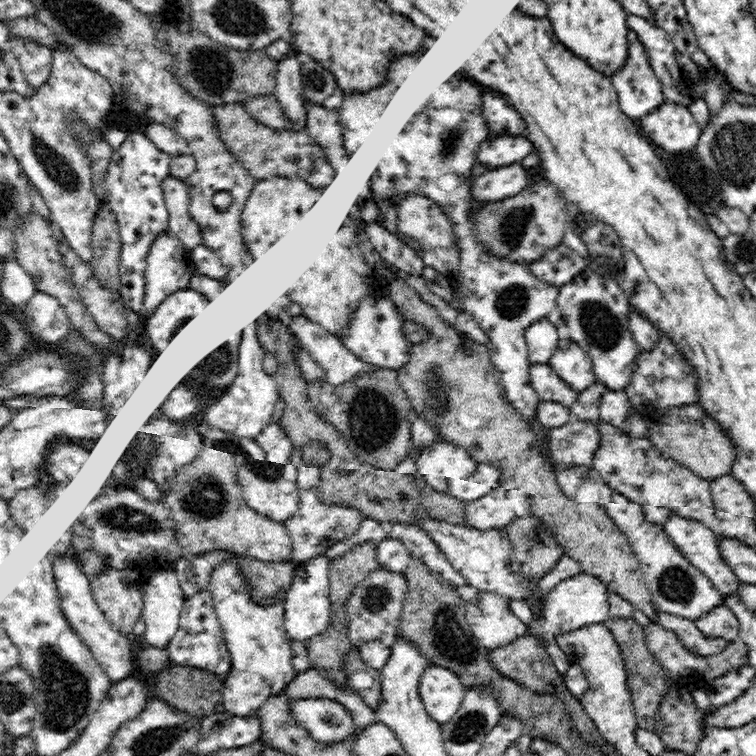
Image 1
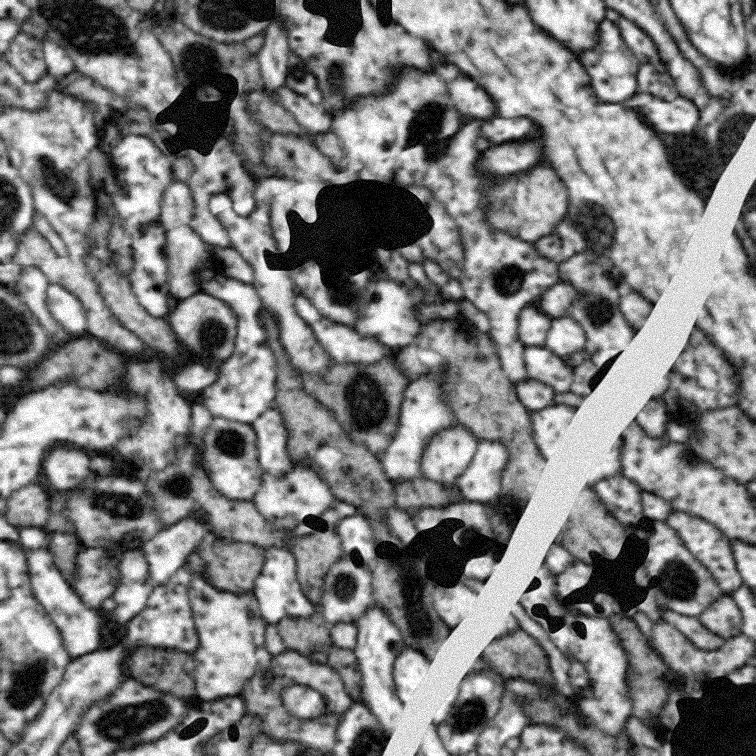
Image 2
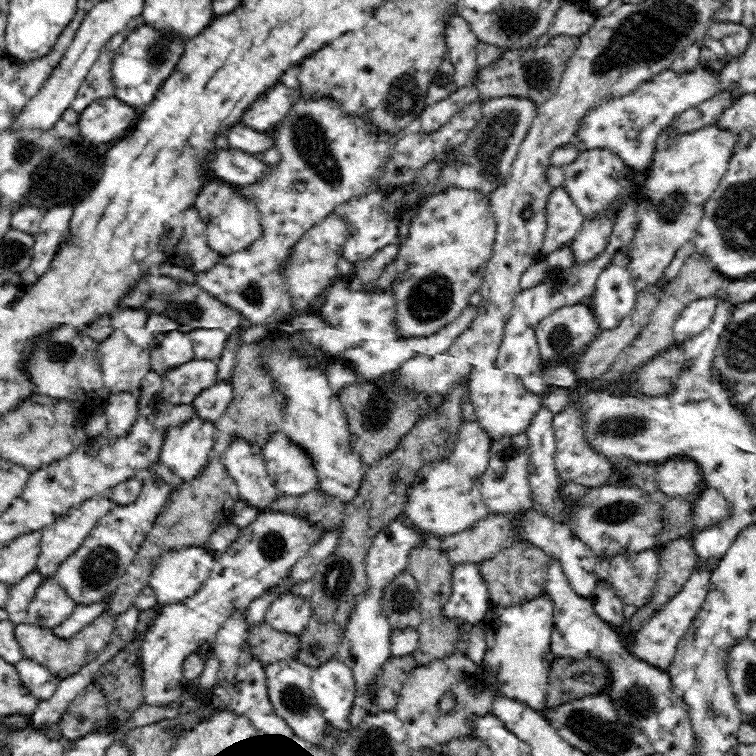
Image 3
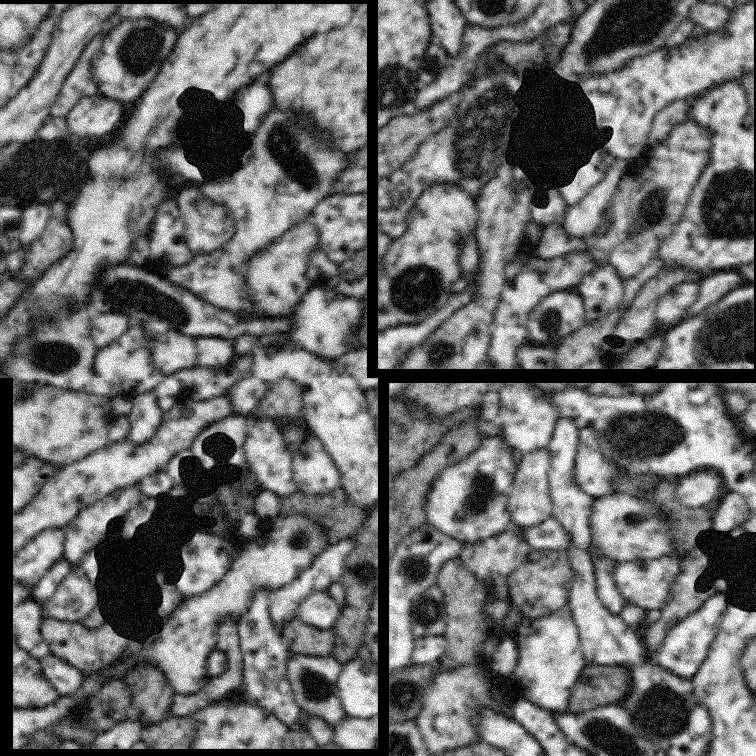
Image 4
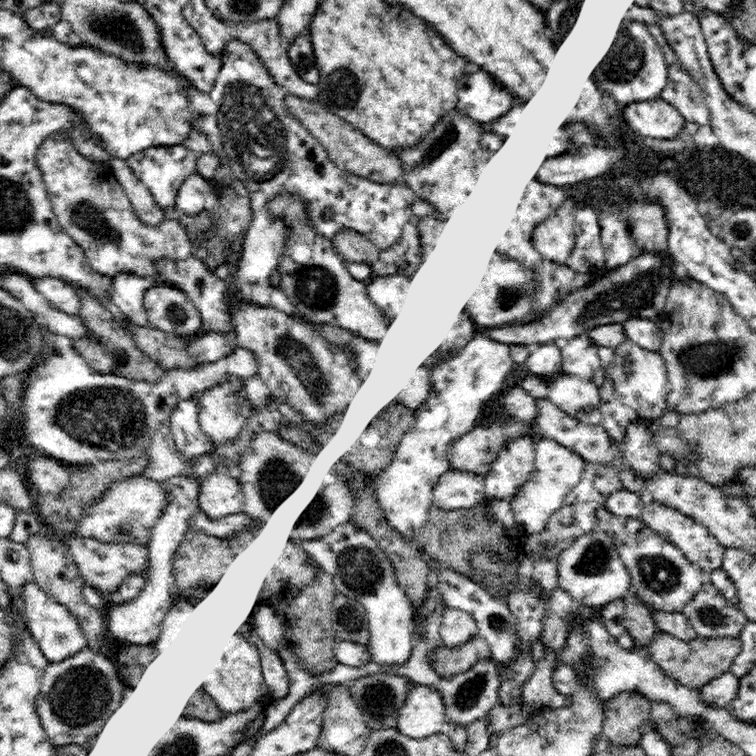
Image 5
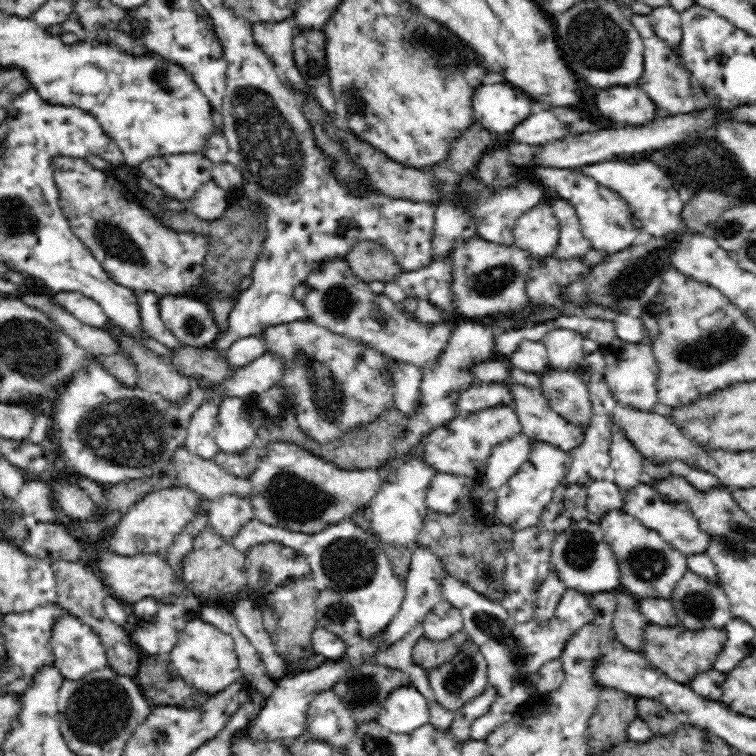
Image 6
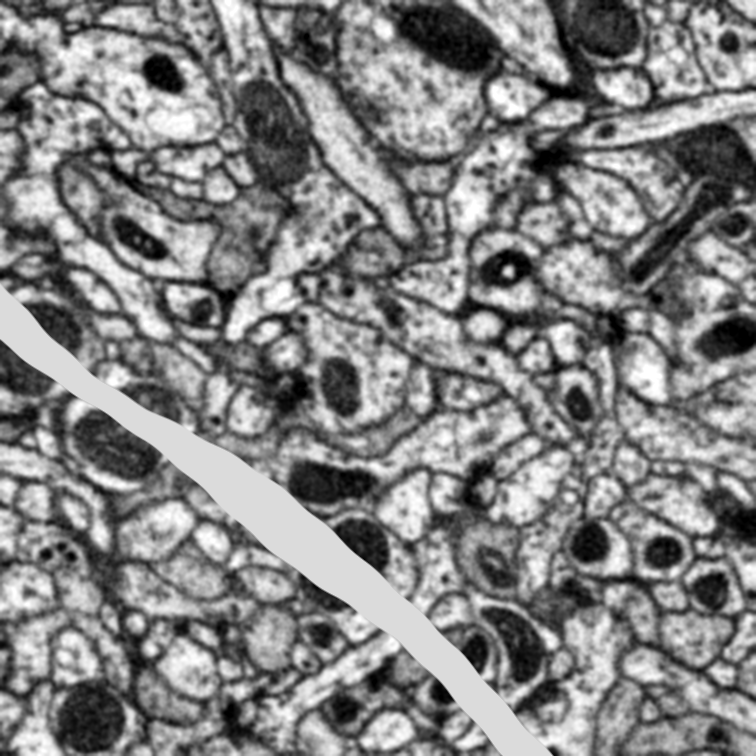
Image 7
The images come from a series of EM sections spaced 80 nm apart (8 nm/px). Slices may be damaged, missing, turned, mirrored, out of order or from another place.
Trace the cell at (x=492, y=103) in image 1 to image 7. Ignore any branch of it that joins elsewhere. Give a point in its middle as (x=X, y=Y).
(x=511, y=98)

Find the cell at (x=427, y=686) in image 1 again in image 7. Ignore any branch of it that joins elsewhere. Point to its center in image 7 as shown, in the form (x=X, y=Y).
(x=391, y=729)

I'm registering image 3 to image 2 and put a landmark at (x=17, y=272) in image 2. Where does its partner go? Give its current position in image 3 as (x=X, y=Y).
(x=742, y=287)

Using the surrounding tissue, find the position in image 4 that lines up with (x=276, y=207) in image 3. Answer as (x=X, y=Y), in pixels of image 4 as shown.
(x=253, y=208)

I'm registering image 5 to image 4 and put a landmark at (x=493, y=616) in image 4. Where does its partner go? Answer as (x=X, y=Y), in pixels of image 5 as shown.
(x=289, y=621)

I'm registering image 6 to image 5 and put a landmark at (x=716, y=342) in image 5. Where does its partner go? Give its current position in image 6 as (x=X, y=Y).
(x=707, y=336)

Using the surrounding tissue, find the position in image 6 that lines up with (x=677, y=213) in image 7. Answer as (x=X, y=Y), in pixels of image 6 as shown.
(x=669, y=222)

